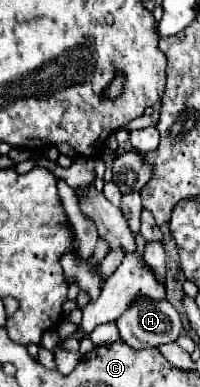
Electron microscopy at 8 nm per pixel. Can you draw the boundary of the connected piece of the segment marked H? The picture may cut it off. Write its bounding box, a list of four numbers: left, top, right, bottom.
[116,296,182,350]

